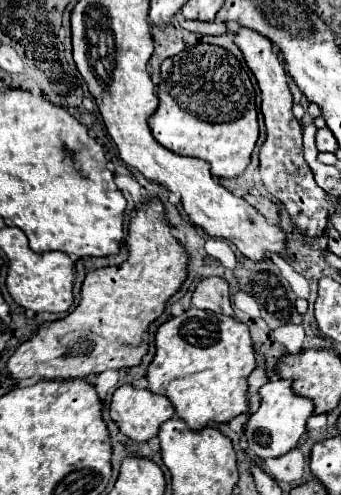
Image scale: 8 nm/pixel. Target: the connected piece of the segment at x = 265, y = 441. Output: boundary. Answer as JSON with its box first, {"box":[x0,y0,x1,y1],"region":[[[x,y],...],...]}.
{"box":[244,377,314,459],"region":[[[272,377],[266,385],[260,387],[260,407],[256,413],[250,415],[248,423],[244,425],[244,439],[248,443],[248,451],[252,451],[260,459],[280,457],[298,445],[298,439],[304,433],[306,419],[312,415],[314,405],[310,399],[298,397],[292,393],[292,381]]]}

